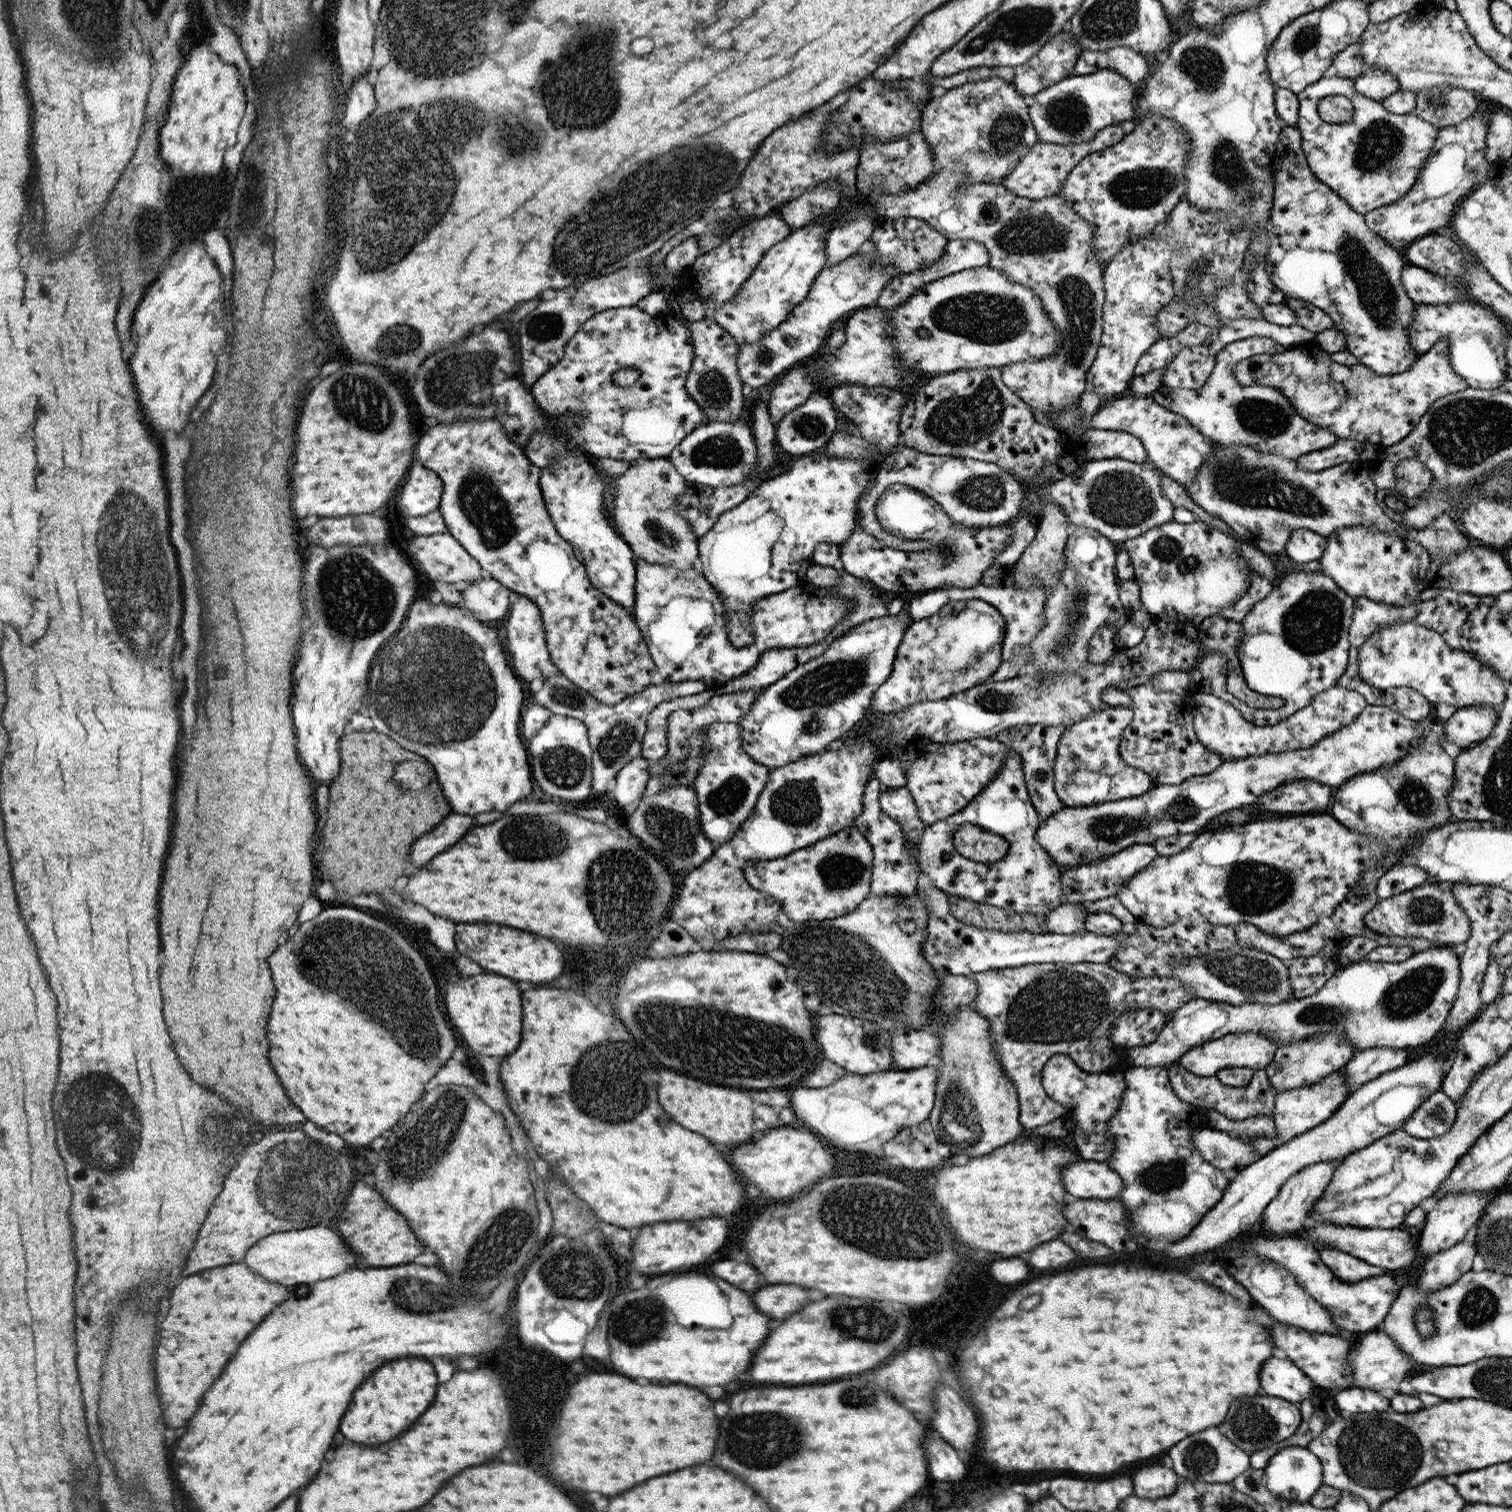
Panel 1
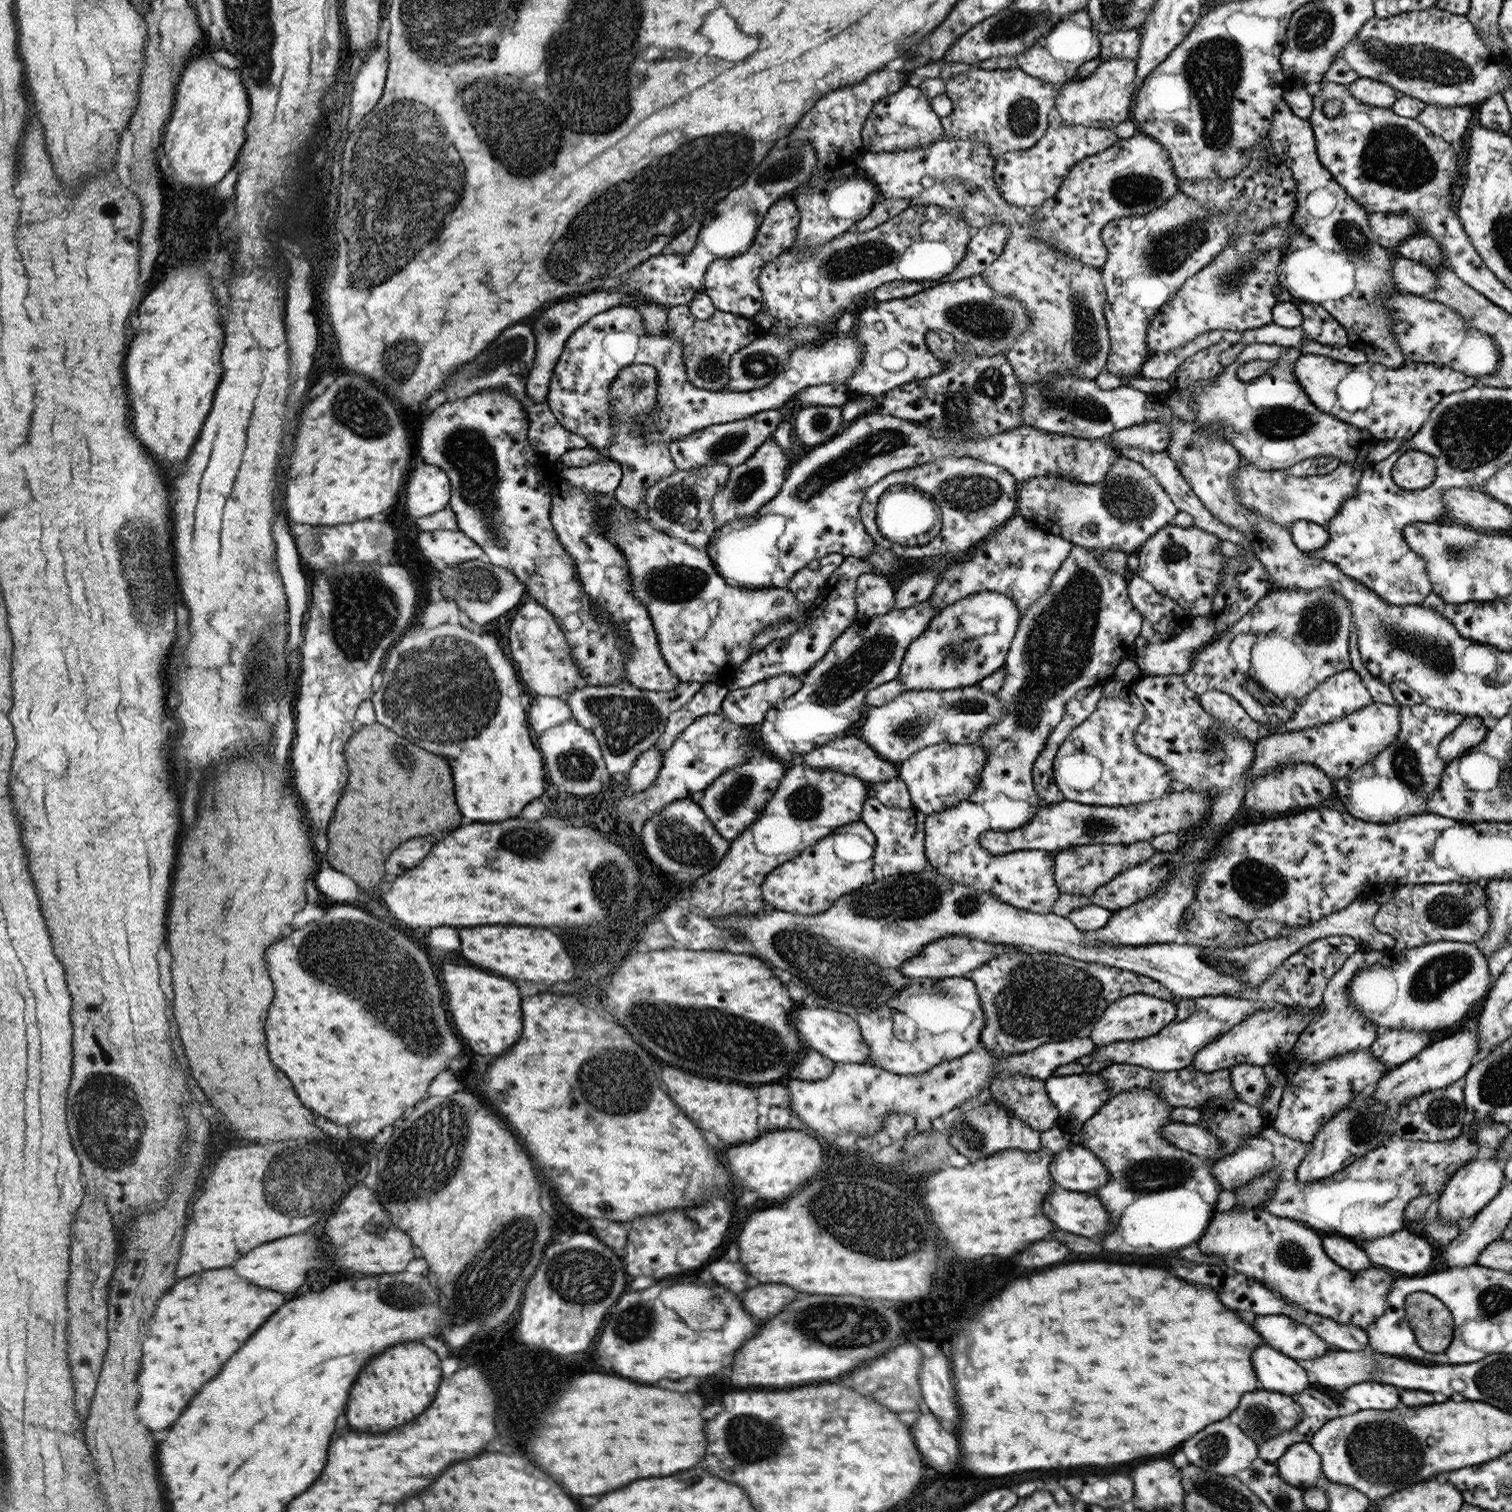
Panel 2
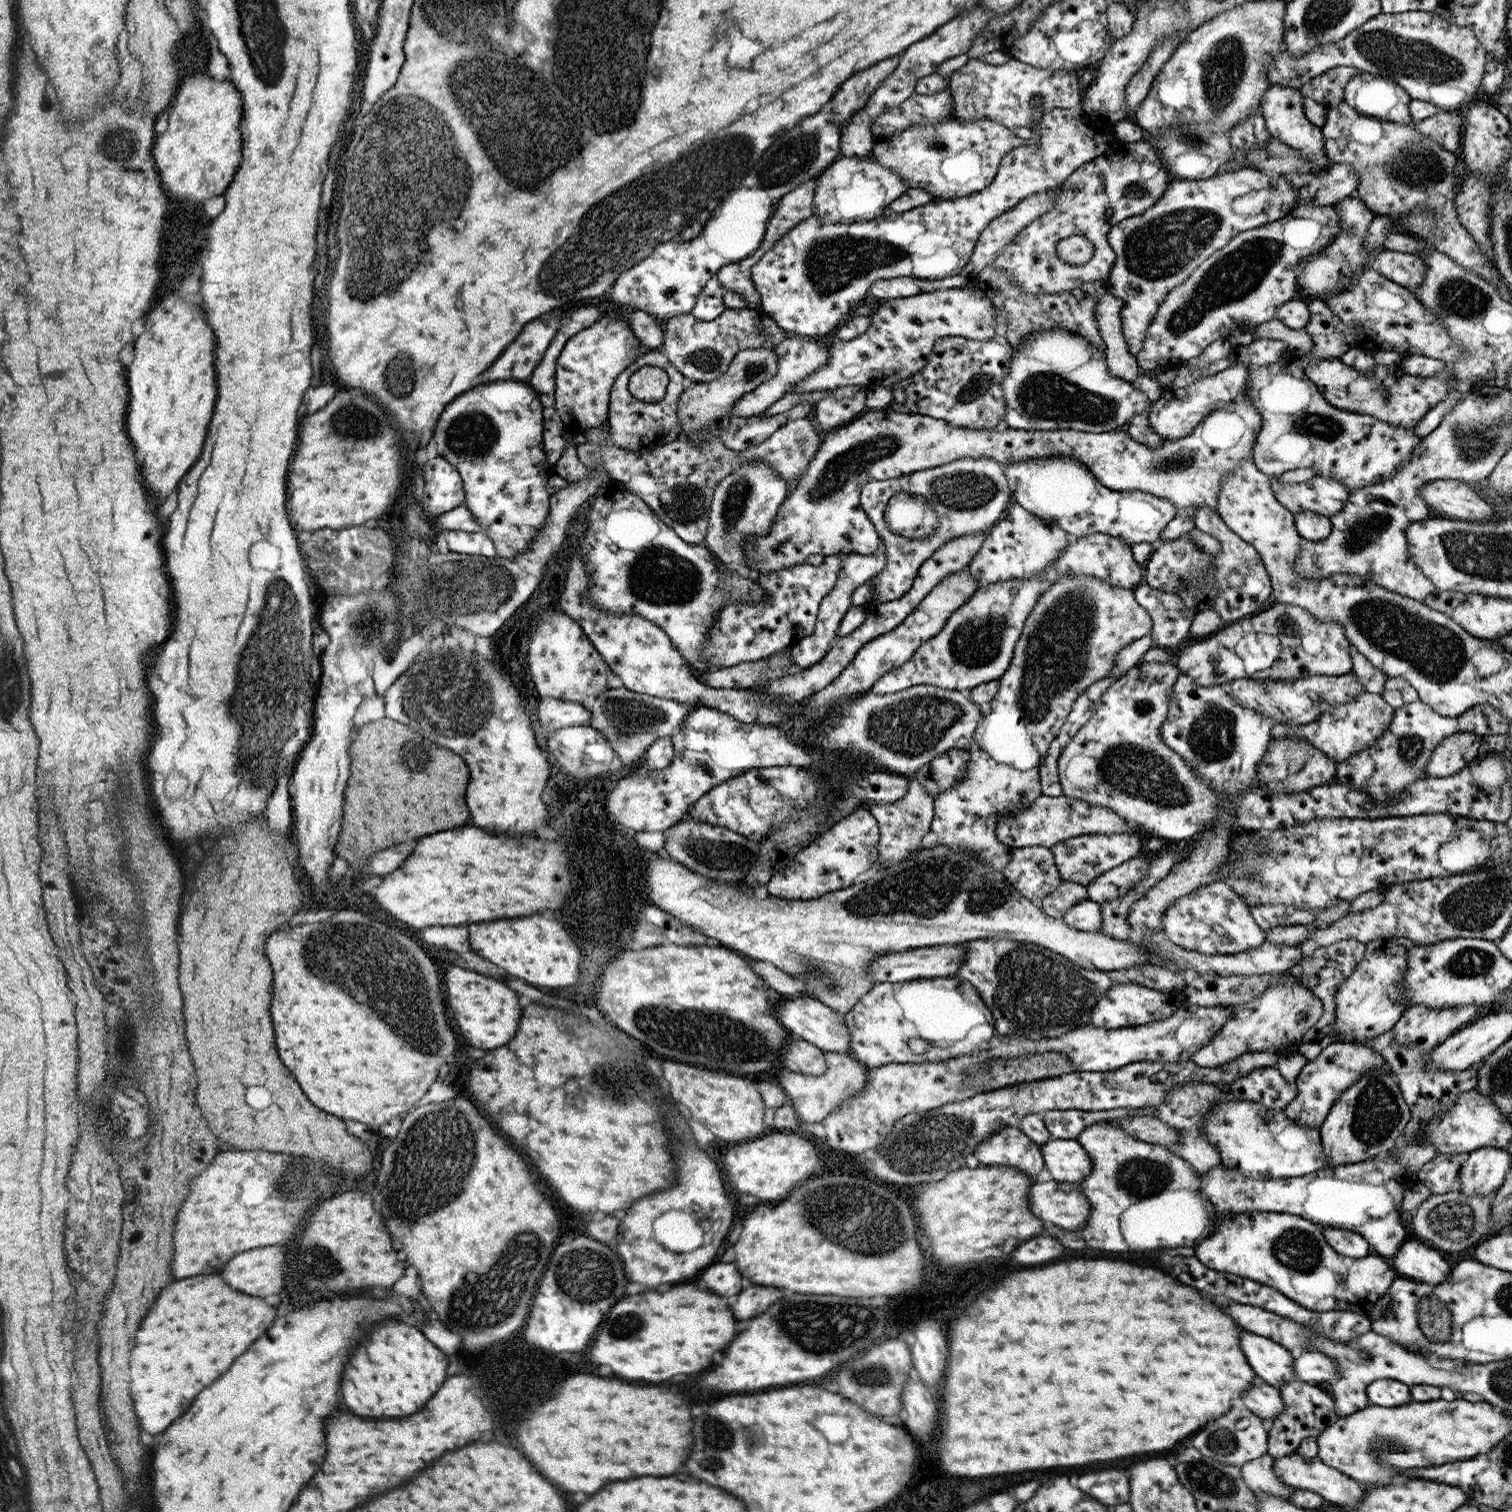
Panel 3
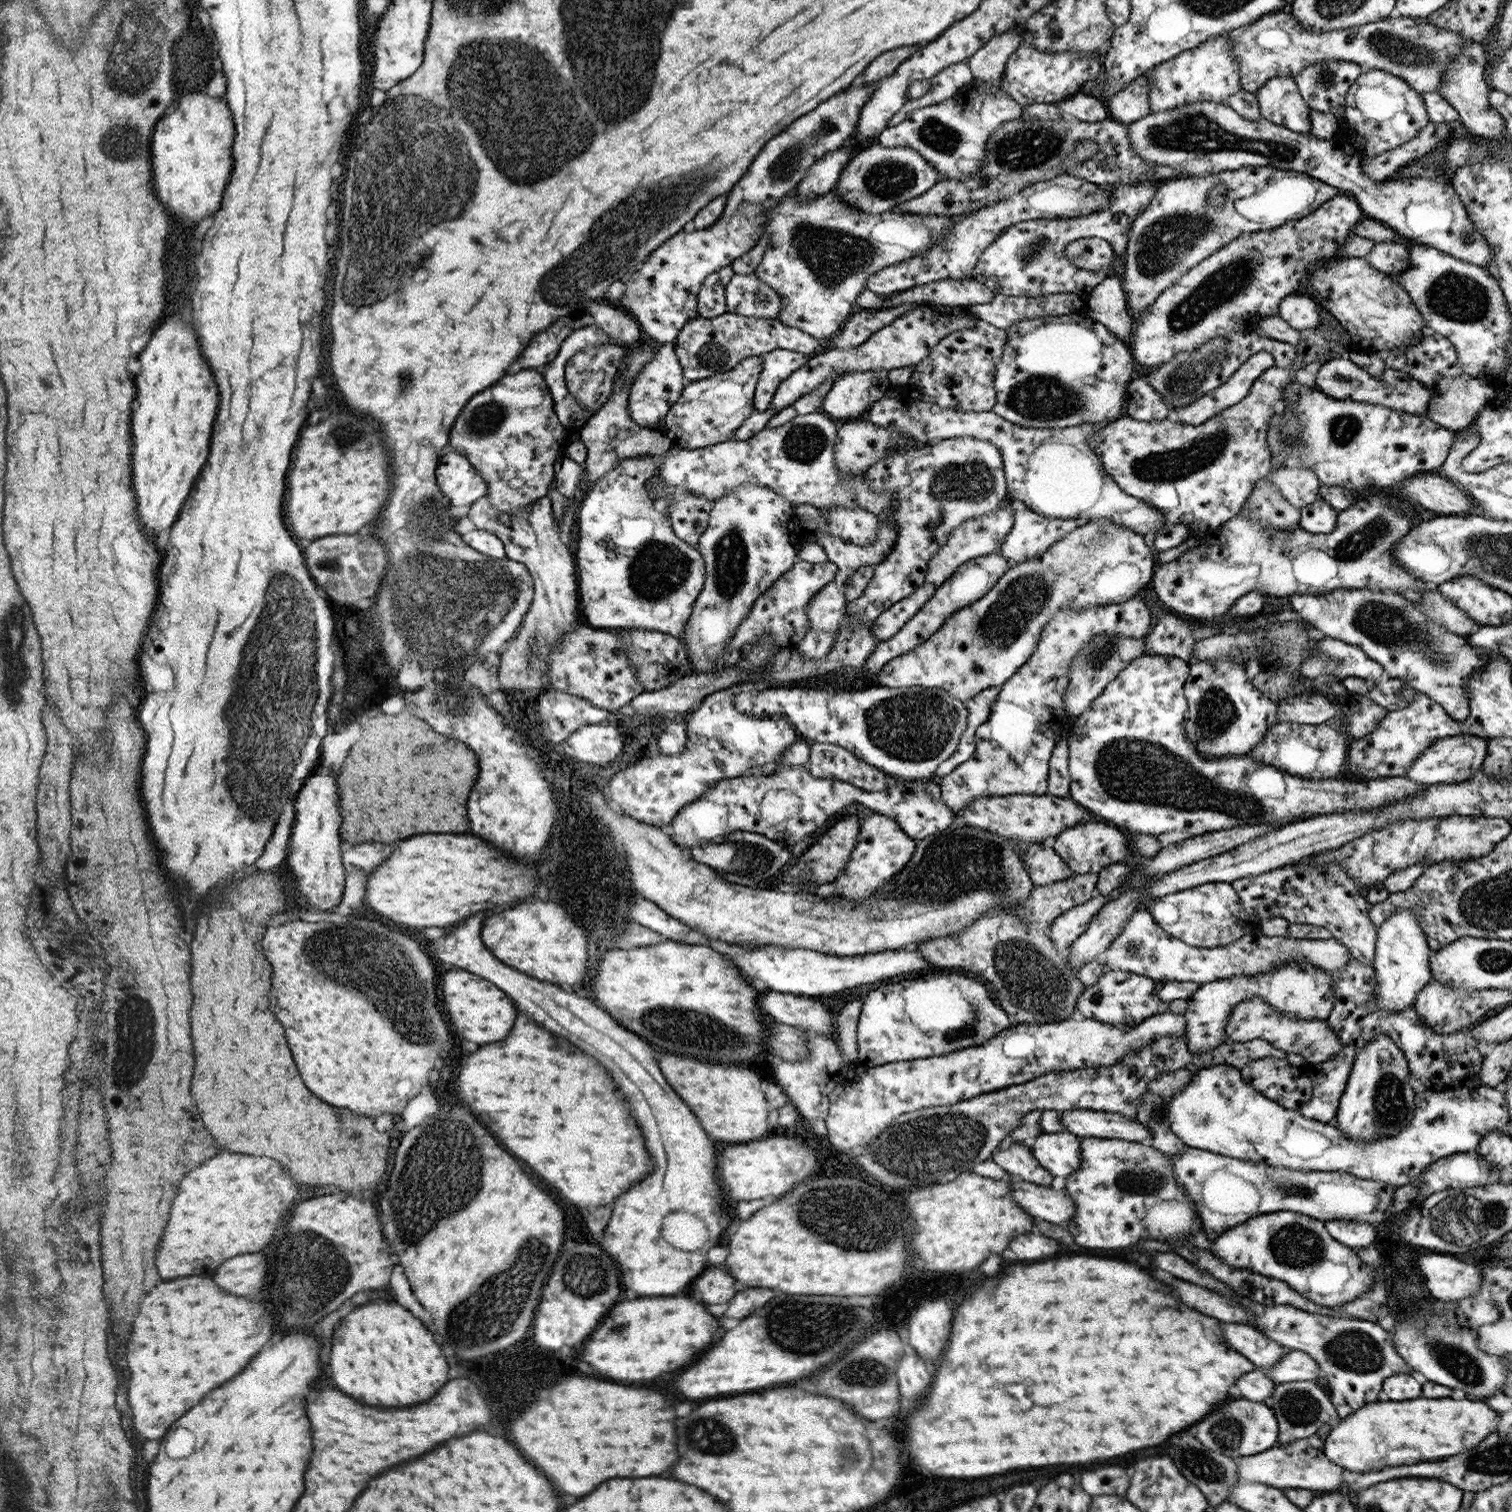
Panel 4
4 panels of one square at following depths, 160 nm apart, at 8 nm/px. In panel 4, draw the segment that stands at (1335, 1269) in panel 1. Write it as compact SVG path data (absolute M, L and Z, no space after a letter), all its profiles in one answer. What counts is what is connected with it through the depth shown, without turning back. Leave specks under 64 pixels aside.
M1330 1220L1325 1222L1327 1231L1334 1240L1348 1248L1366 1248L1377 1242L1378 1229L1369 1222L1359 1220Z

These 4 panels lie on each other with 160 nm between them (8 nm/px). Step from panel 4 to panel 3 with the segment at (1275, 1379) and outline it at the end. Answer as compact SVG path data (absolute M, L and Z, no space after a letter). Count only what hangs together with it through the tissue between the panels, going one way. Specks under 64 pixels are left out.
M1318 1350L1303 1352L1299 1358L1294 1359L1293 1367L1296 1379L1305 1383L1334 1383L1339 1378L1338 1363Z

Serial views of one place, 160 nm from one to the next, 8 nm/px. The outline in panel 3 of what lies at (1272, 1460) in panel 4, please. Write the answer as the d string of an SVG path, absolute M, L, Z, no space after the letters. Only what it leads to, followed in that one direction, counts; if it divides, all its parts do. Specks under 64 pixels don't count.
M1297 1452L1282 1458L1275 1458L1274 1474L1280 1478L1284 1484L1296 1489L1306 1489L1316 1492L1324 1498L1327 1504L1341 1507L1342 1509L1355 1509L1365 1497L1364 1488L1366 1486L1358 1484L1352 1478L1346 1477L1342 1472L1326 1466L1318 1456L1314 1458L1304 1458Z

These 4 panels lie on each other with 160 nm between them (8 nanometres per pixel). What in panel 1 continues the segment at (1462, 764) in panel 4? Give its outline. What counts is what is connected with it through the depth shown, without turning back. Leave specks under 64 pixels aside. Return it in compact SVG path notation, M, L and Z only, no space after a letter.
M1472 705L1456 709L1445 722L1444 740L1462 749L1472 747L1490 736L1498 715L1492 705Z

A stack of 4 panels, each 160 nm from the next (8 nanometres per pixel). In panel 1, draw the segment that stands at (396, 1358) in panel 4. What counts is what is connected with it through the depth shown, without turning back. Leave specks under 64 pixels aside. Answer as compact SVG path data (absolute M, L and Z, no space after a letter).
M404 1358L398 1362L388 1362L354 1394L354 1406L346 1410L346 1418L342 1418L342 1434L358 1444L380 1444L402 1434L426 1408L432 1404L436 1396L436 1372L434 1366L420 1358Z

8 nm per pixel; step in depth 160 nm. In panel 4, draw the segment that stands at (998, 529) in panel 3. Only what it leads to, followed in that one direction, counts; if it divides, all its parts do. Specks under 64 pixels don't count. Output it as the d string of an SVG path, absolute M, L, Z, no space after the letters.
M1011 499L1011 502L1010 507L1014 507L1014 528L1010 529L1004 544L998 550L1005 560L1008 561L1010 567L1022 564L1025 560L1032 560L1037 556L1042 556L1046 549L1050 548L1055 542L1062 540L1069 532L1072 532L1081 524L1080 521L1073 519L1045 518L1028 509L1022 501Z

